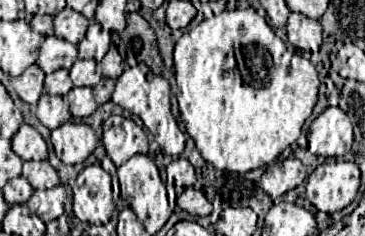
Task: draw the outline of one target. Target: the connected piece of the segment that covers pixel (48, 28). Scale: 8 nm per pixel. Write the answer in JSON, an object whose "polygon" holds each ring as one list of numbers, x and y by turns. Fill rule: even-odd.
{"polygon":[[33,16,29,24,31,24,31,28,33,28,35,32,39,32,41,36,53,34,53,16]]}

